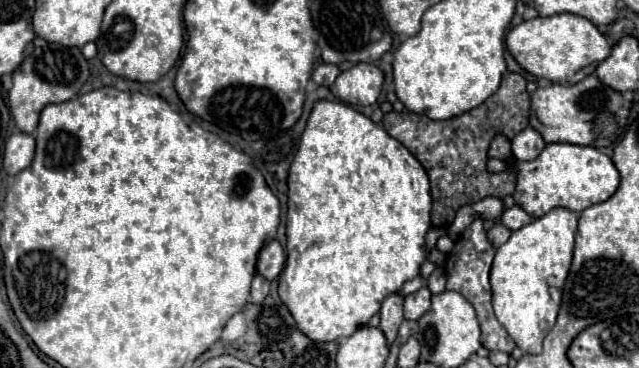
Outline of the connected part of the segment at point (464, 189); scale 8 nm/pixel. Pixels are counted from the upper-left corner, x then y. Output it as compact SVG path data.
M505 73L497 93L493 93L483 105L447 121L431 121L425 115L397 111L391 111L383 117L381 125L387 129L387 133L407 145L407 149L417 157L431 179L431 223L435 227L449 227L455 219L457 209L463 205L477 203L483 197L503 199L505 195L511 195L515 191L517 171L513 167L507 167L501 173L487 171L487 151L497 135L513 139L529 125L529 93L525 85L527 81L523 75Z

